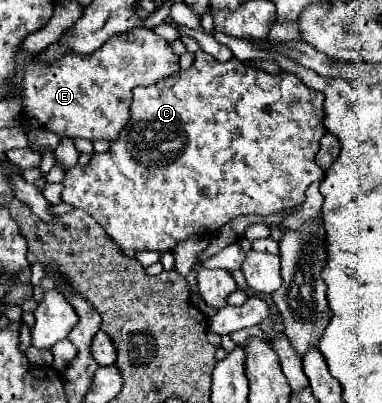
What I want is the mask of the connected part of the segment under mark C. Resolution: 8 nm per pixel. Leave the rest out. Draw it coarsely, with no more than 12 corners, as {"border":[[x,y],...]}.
{"border":[[199,51],[65,175],[125,255],[323,179],[323,95]]}

